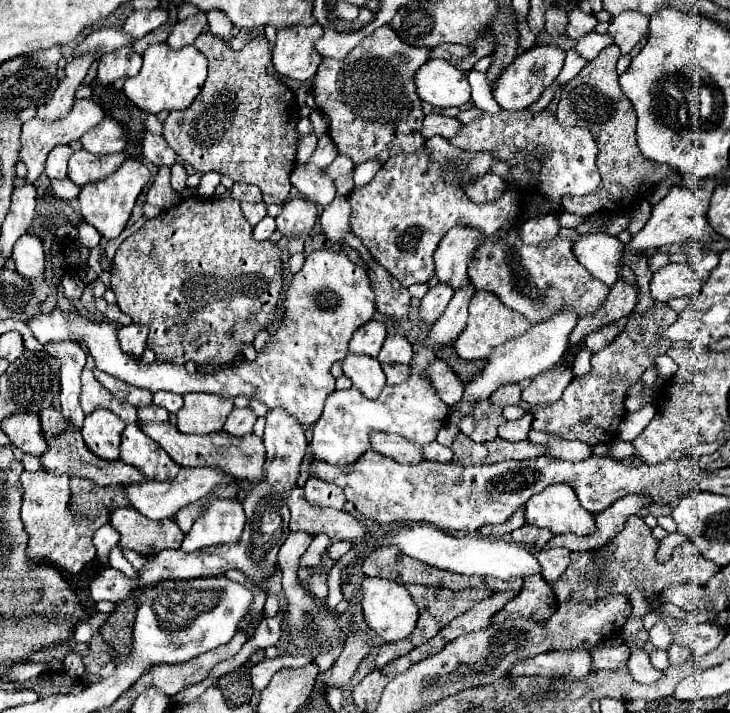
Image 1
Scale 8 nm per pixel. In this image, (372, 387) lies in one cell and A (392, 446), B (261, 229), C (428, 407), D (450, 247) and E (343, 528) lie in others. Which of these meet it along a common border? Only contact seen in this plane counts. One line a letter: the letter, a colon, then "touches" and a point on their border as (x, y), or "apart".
A: apart
B: apart
C: touches (365, 395)
D: apart
E: apart

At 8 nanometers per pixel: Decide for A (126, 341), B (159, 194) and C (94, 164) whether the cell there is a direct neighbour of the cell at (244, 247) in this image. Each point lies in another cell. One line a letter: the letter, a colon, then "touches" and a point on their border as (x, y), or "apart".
A: touches (148, 331)
B: touches (172, 205)
C: apart

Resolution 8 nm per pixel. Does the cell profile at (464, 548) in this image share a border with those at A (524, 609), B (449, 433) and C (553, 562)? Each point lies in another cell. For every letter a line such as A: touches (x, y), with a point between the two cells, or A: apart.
A: touches (532, 574)
B: apart
C: touches (538, 561)

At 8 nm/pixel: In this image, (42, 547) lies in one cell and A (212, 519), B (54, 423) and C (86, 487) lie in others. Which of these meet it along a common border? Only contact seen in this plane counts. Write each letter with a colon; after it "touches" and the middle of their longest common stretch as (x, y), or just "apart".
A: apart
B: touches (55, 474)
C: touches (77, 512)

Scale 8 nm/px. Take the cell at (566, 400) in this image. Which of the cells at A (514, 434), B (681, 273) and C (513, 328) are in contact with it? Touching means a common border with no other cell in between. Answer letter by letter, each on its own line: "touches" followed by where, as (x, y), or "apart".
A: touches (532, 419)
B: touches (661, 301)
C: apart

